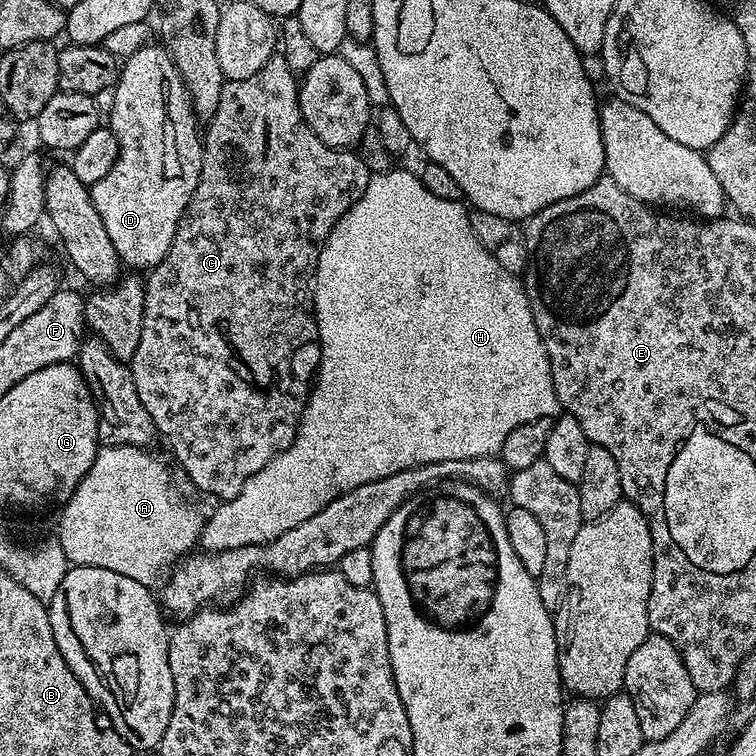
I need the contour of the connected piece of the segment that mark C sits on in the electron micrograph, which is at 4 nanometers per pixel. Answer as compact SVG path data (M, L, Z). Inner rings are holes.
M280 54L270 57L258 74L225 83L218 98L218 110L214 110L212 119L207 121L202 143L204 153L198 186L178 222L178 230L174 230L174 242L170 242L166 258L162 258L159 266L151 269L146 276L142 338L138 338L138 350L134 350L130 367L134 386L138 386L138 398L142 398L142 406L146 406L150 418L154 418L157 433L172 447L177 462L184 467L193 486L217 496L217 501L223 502L234 498L238 490L246 486L246 478L258 474L258 470L283 452L296 436L308 393L320 368L320 335L316 311L312 308L312 285L316 279L318 254L342 214L346 214L346 210L350 210L350 206L362 198L370 173L355 151L326 146L326 142L322 142L322 138L318 138L318 134L306 126L300 113L297 77L288 69Z

